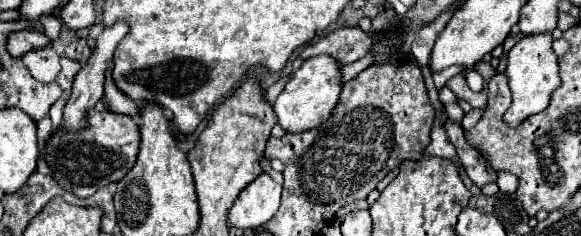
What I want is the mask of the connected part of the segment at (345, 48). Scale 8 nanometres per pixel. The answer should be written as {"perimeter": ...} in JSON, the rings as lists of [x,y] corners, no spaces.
{"perimeter":[[[358,26],[340,28],[340,30],[330,32],[326,38],[322,38],[314,44],[308,44],[302,50],[300,58],[308,60],[314,56],[328,54],[338,62],[338,66],[346,66],[346,64],[352,64],[352,62],[364,58],[368,54],[370,46],[372,46],[372,38],[366,32],[362,32]]]}

